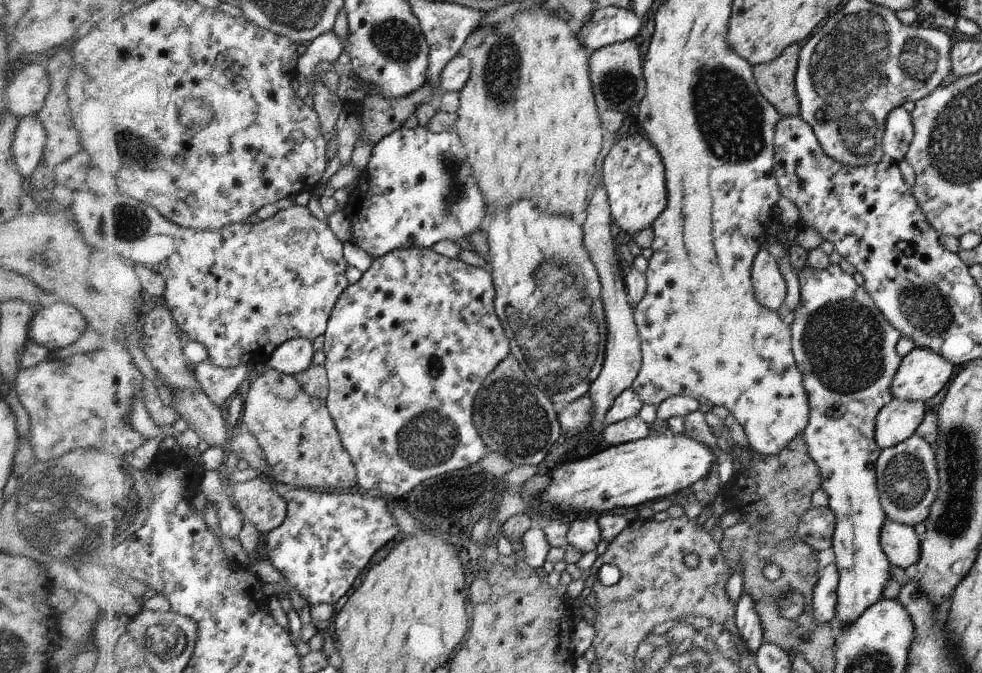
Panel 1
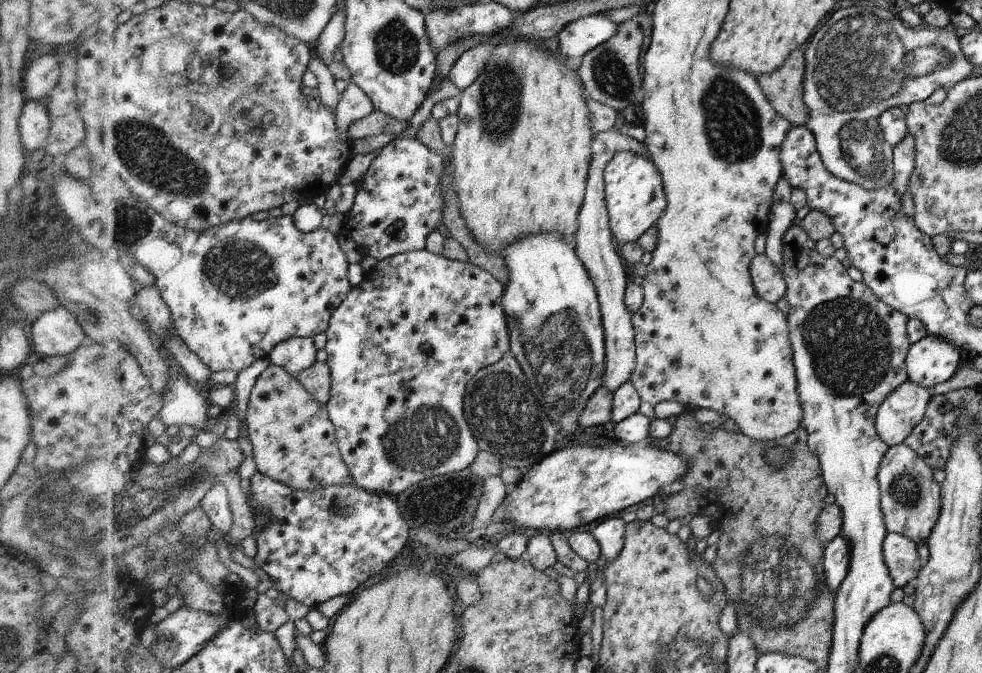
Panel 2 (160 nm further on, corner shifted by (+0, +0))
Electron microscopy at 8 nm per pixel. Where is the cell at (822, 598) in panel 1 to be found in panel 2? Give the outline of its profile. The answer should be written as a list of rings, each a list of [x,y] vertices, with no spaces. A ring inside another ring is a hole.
[[[835,536],[828,543],[826,552],[827,583],[832,592],[836,592],[847,577],[850,561],[851,548],[847,538]]]

